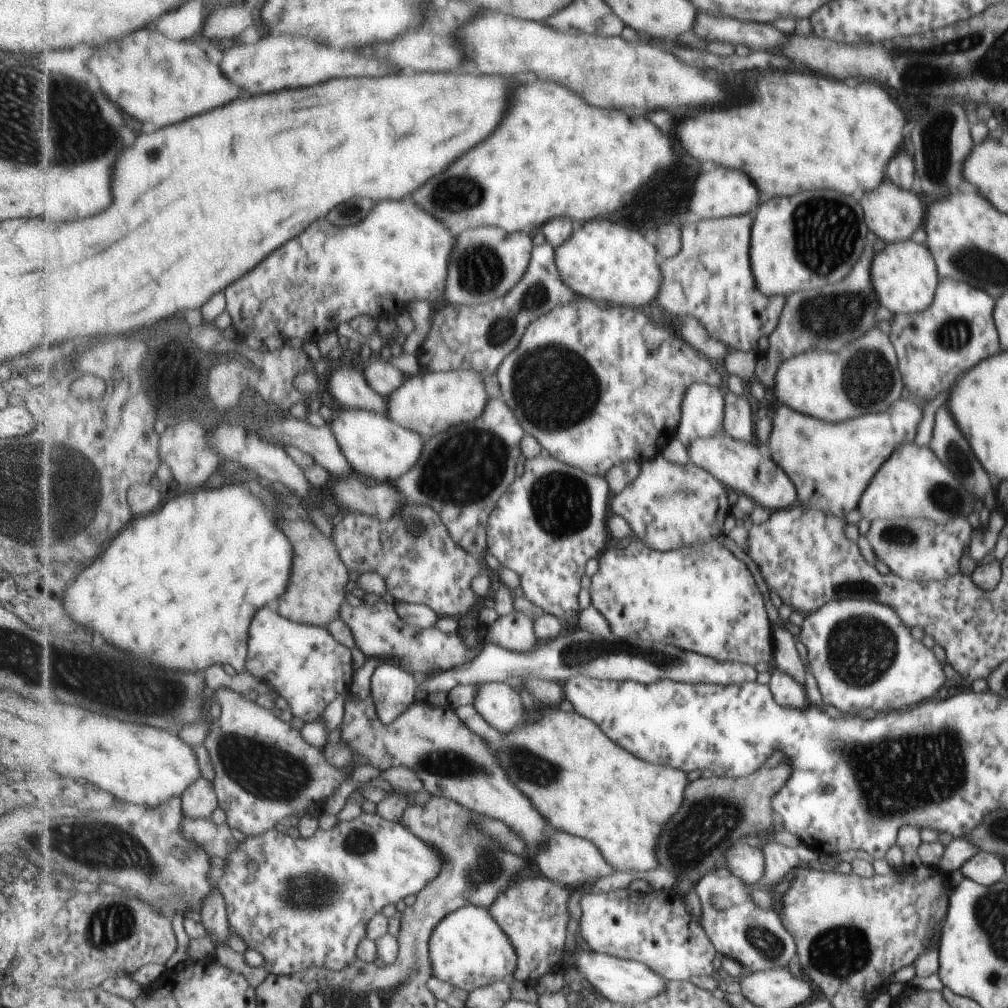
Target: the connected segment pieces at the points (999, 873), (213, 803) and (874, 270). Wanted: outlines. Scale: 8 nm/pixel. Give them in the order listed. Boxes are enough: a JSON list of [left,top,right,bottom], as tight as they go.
[[959,851,1003,886],[182,776,220,818],[869,240,940,315]]

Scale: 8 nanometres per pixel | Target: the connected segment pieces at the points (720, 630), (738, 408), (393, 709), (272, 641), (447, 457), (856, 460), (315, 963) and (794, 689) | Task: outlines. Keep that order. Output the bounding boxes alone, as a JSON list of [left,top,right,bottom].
[[590,538,771,668],[724,387,755,443],[372,661,419,726],[247,606,355,723],[393,393,526,560],[769,397,921,516],[219,811,449,976],[767,670,805,710]]

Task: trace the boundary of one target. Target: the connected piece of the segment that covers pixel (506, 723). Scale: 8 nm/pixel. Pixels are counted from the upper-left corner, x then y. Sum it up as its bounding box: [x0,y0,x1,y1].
[474,683,525,734]

